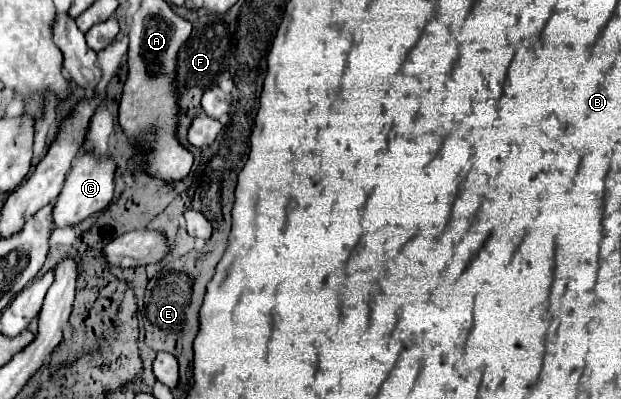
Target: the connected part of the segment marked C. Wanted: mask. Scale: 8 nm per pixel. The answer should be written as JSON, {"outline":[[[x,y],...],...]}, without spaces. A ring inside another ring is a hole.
{"outline":[[[82,154],[74,160],[72,170],[64,182],[62,192],[58,194],[54,208],[52,208],[52,230],[60,230],[64,226],[76,226],[78,222],[84,222],[94,212],[104,210],[114,194],[114,170],[116,164],[112,160],[98,162],[92,154]]]}

